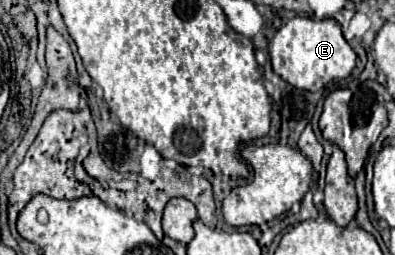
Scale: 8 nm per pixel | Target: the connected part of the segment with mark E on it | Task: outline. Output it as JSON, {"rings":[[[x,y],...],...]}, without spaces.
{"rings":[[[294,17],[278,29],[274,39],[268,43],[268,53],[274,73],[292,87],[306,91],[322,90],[328,81],[348,77],[356,65],[356,53],[342,37],[336,19],[314,21],[310,17]]]}

